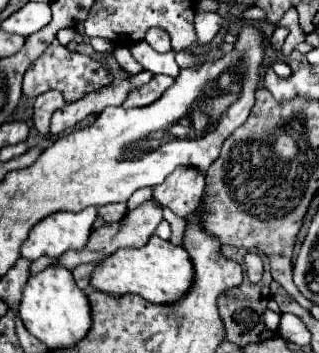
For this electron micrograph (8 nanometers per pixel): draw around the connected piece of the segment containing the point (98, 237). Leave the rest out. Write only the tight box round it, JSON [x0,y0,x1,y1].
[55,200,163,270]

